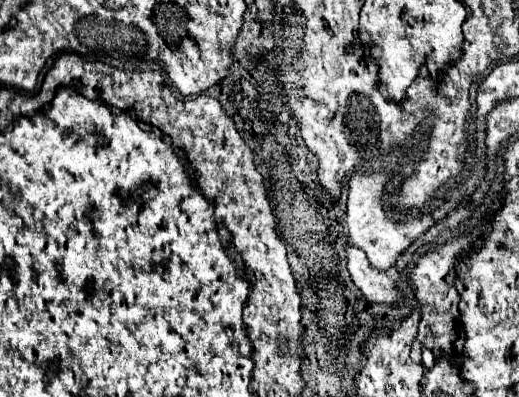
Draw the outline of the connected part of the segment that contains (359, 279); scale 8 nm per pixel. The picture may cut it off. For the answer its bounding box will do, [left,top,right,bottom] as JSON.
[344,244,400,302]

